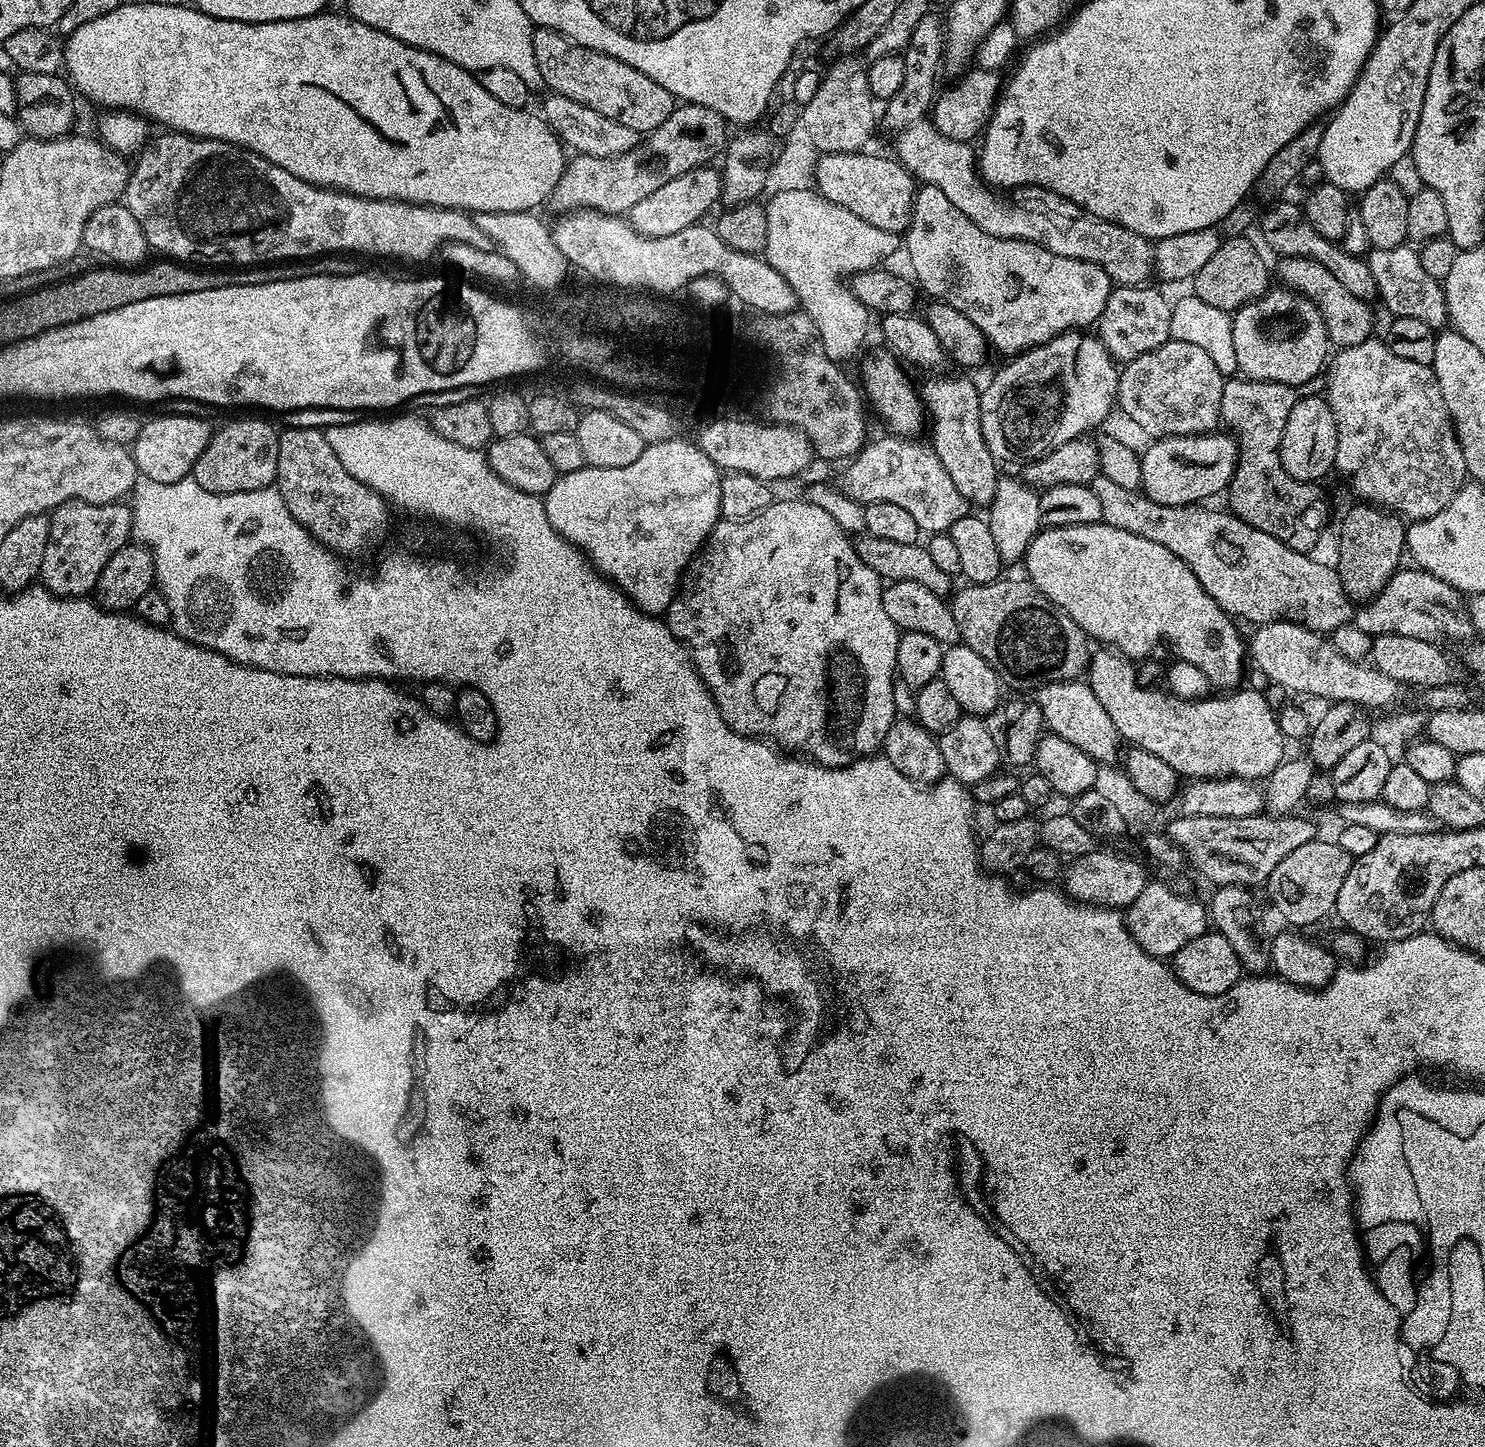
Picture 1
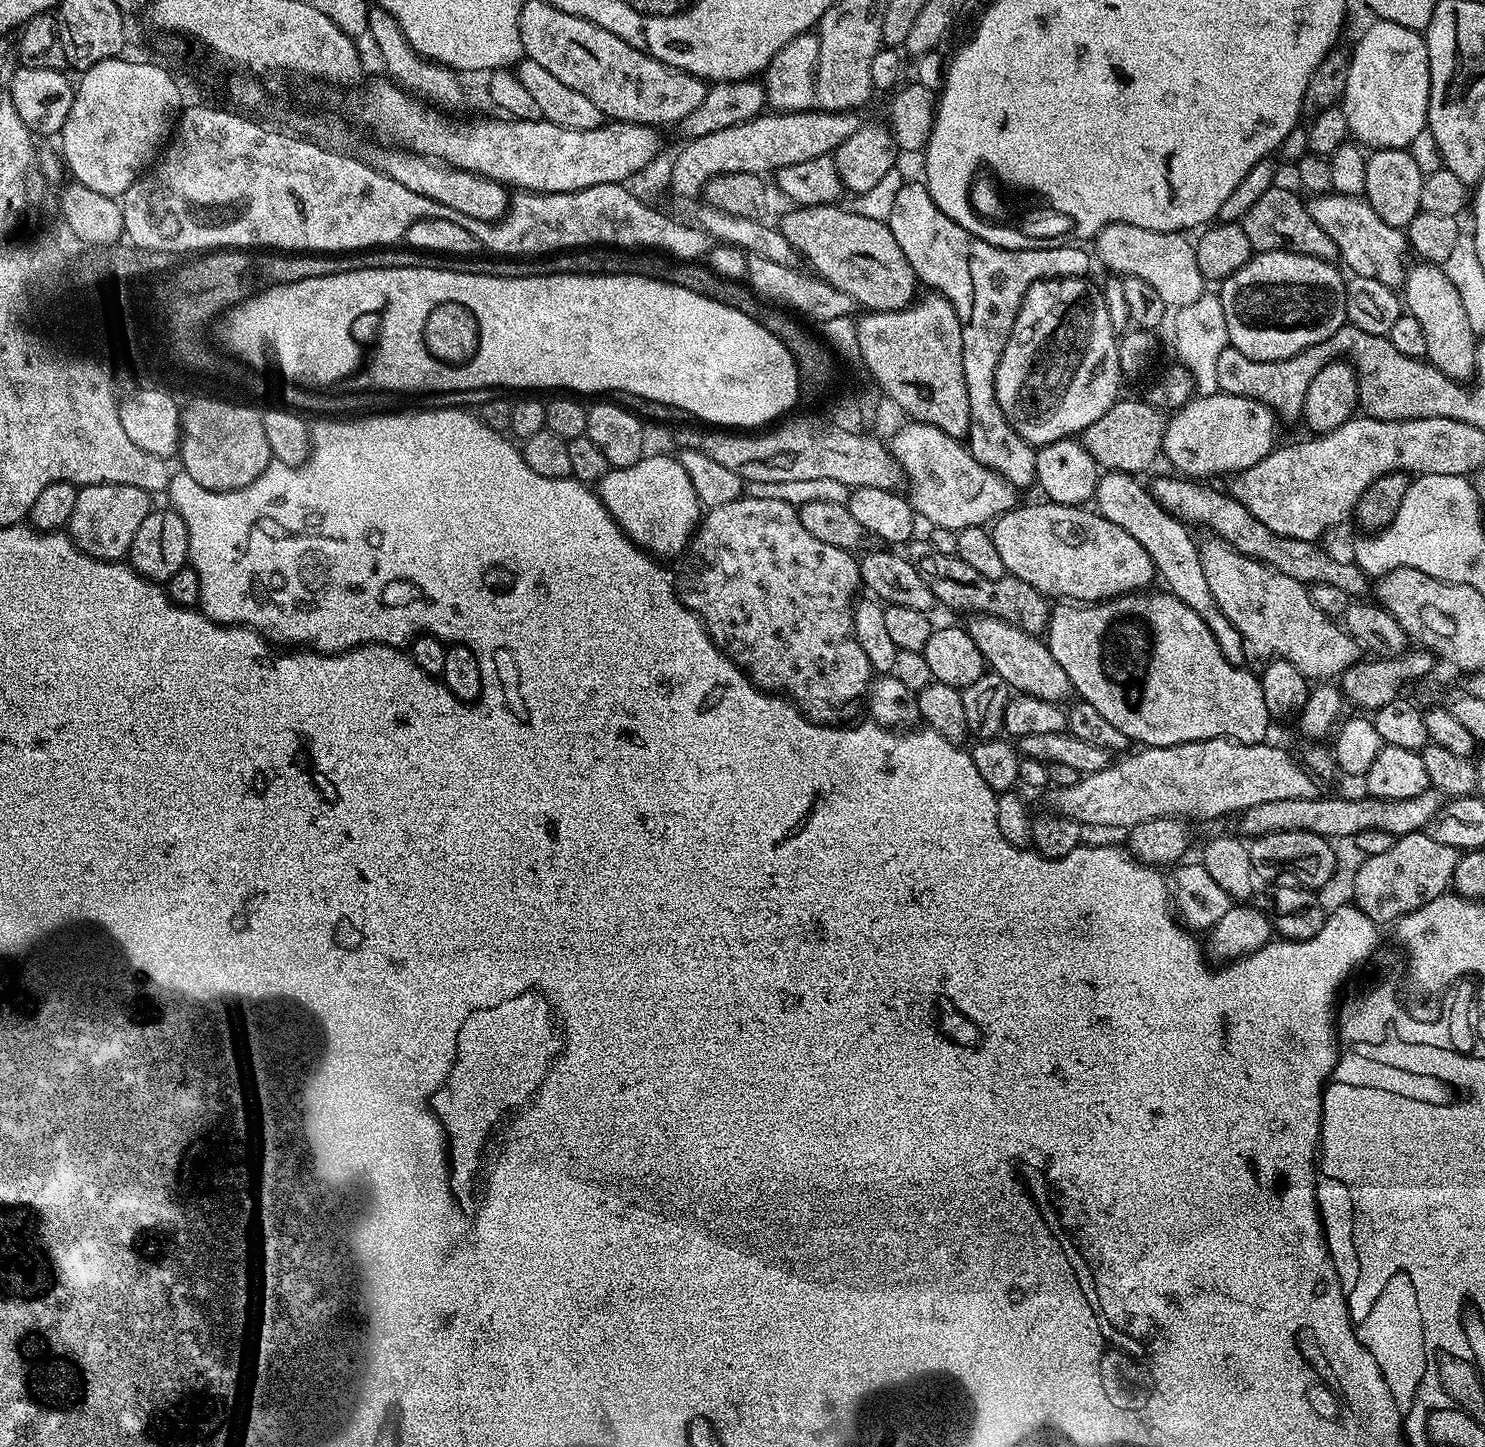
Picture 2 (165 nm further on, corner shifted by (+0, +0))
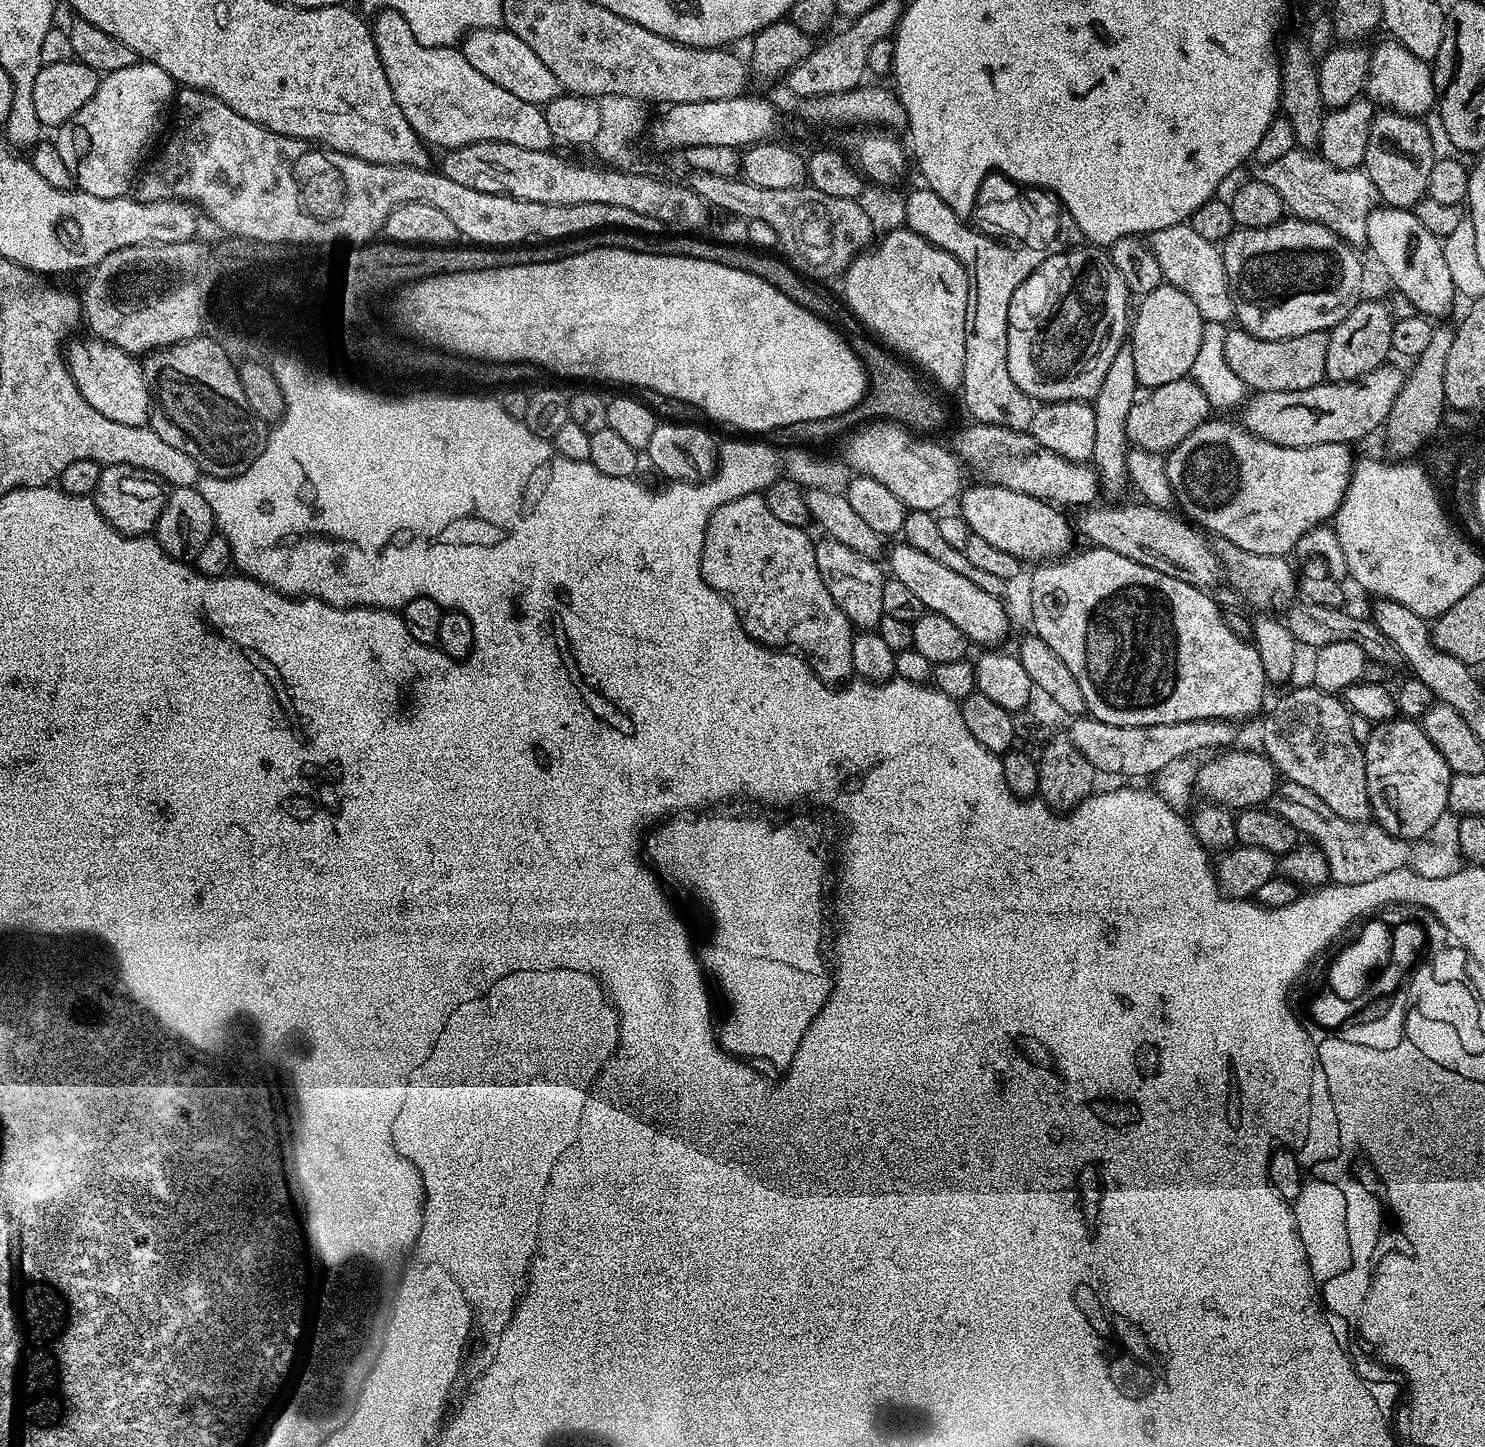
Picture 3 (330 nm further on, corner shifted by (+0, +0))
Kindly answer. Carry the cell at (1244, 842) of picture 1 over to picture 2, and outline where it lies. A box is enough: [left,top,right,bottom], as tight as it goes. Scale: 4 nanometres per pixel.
[1239,786,1446,838]

